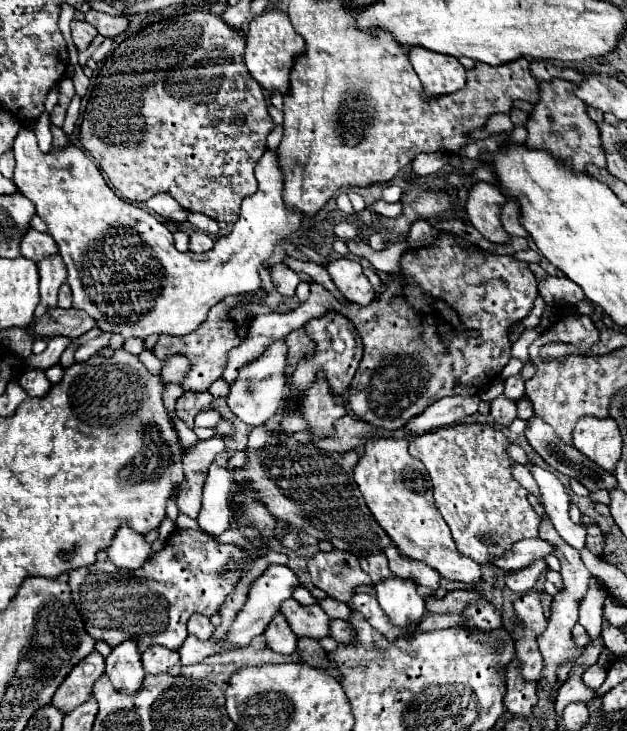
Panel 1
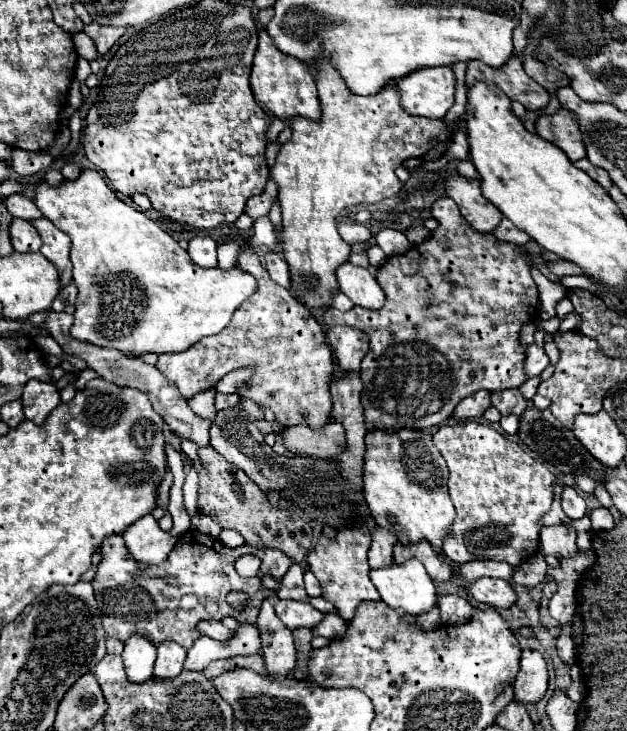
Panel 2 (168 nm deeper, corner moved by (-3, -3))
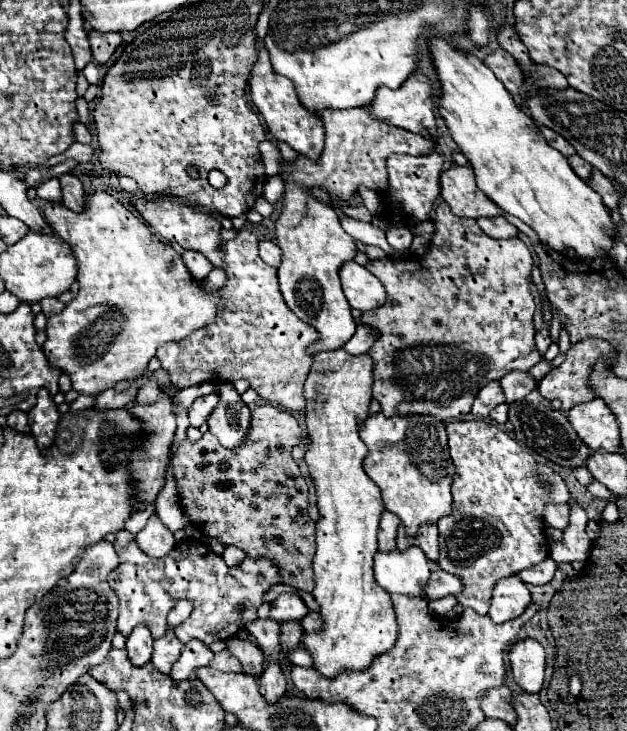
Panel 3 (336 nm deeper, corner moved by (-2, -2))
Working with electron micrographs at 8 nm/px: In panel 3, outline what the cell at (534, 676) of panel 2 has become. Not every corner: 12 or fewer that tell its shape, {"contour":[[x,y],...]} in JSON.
{"contour":[[533,638],[509,648],[515,682],[525,692],[539,692],[545,650]]}

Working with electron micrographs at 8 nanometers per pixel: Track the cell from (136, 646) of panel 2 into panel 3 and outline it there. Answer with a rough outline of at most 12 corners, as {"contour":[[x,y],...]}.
{"contour":[[145,624],[127,638],[129,660],[143,666],[151,660],[153,636]]}

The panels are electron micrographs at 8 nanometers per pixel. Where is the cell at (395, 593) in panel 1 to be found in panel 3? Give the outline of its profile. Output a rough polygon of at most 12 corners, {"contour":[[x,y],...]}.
{"contour":[[417,546],[375,554],[389,594],[421,596],[429,560]]}

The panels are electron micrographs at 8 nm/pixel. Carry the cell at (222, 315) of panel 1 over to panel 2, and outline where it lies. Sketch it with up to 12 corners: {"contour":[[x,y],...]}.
{"contour":[[266,275],[218,335],[158,355],[184,399],[238,387],[282,431],[332,421],[334,359],[316,317]]}

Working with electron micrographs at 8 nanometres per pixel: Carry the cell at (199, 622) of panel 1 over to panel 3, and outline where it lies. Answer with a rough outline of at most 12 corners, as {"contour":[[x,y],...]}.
{"contour":[[229,638],[227,646],[245,674],[261,676],[265,654],[253,642]]}

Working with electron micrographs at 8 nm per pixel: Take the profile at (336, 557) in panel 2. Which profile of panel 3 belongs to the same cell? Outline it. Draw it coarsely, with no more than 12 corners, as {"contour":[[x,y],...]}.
{"contour":[[317,352],[305,462],[317,490],[305,634],[325,678],[397,640],[373,578],[381,492],[359,420],[373,360]]}

